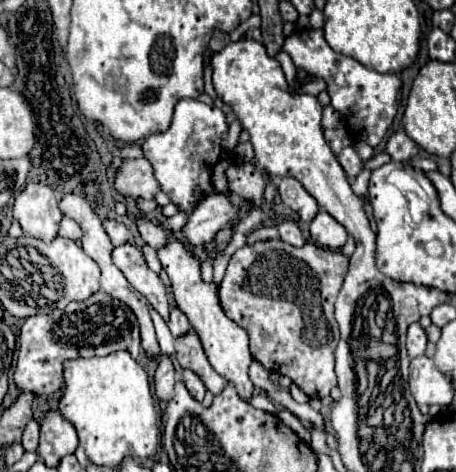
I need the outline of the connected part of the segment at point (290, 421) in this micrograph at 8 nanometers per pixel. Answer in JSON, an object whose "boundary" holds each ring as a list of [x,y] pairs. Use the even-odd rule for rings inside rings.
{"boundary":[[[281,409],[281,411],[279,411],[279,419],[281,419],[287,427],[291,427],[291,429],[293,429],[293,431],[295,431],[295,433],[305,441],[305,443],[311,443],[311,433],[303,427],[303,423],[301,423],[301,421],[291,413],[291,411]]]}

